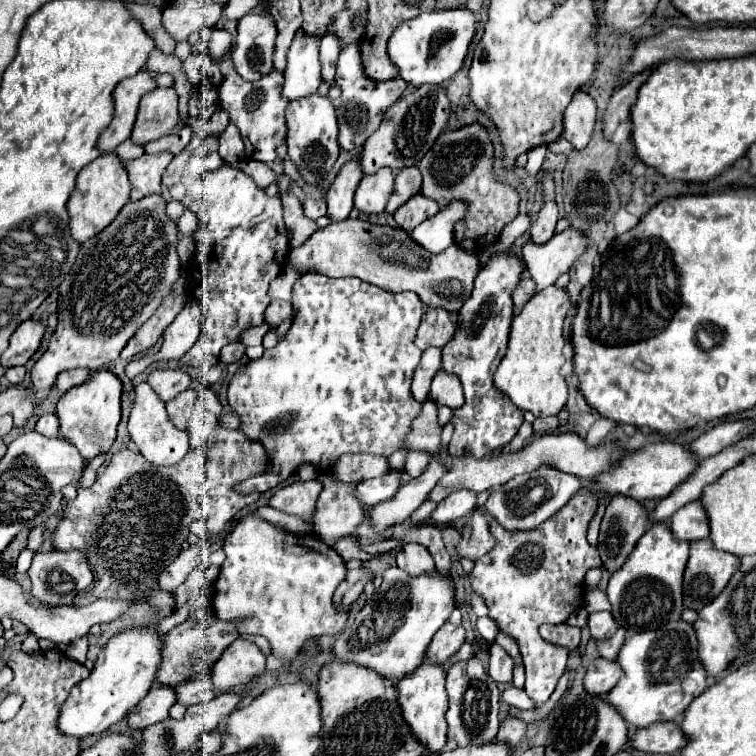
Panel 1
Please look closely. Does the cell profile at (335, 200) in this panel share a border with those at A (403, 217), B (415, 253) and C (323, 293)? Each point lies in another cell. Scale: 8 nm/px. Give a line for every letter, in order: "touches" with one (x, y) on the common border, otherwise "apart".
A: apart
B: touches (340, 220)
C: apart

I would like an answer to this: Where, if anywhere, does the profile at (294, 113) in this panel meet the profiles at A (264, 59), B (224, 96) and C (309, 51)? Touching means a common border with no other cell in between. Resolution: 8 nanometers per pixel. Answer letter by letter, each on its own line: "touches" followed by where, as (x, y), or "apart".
A: apart
B: touches (284, 122)
C: touches (303, 97)

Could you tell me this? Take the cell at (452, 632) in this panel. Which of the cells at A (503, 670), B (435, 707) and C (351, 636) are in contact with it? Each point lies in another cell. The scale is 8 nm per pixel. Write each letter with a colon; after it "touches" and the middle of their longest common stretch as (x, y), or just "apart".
A: apart
B: touches (434, 664)
C: touches (431, 639)

